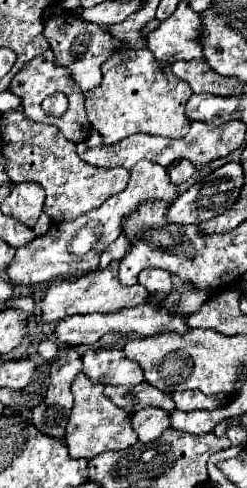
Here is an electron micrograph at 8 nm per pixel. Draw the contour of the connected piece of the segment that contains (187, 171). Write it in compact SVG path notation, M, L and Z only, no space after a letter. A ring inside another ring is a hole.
M174 161L168 167L168 173L170 173L172 185L184 185L188 179L194 177L196 169L194 169L194 165L190 161Z

